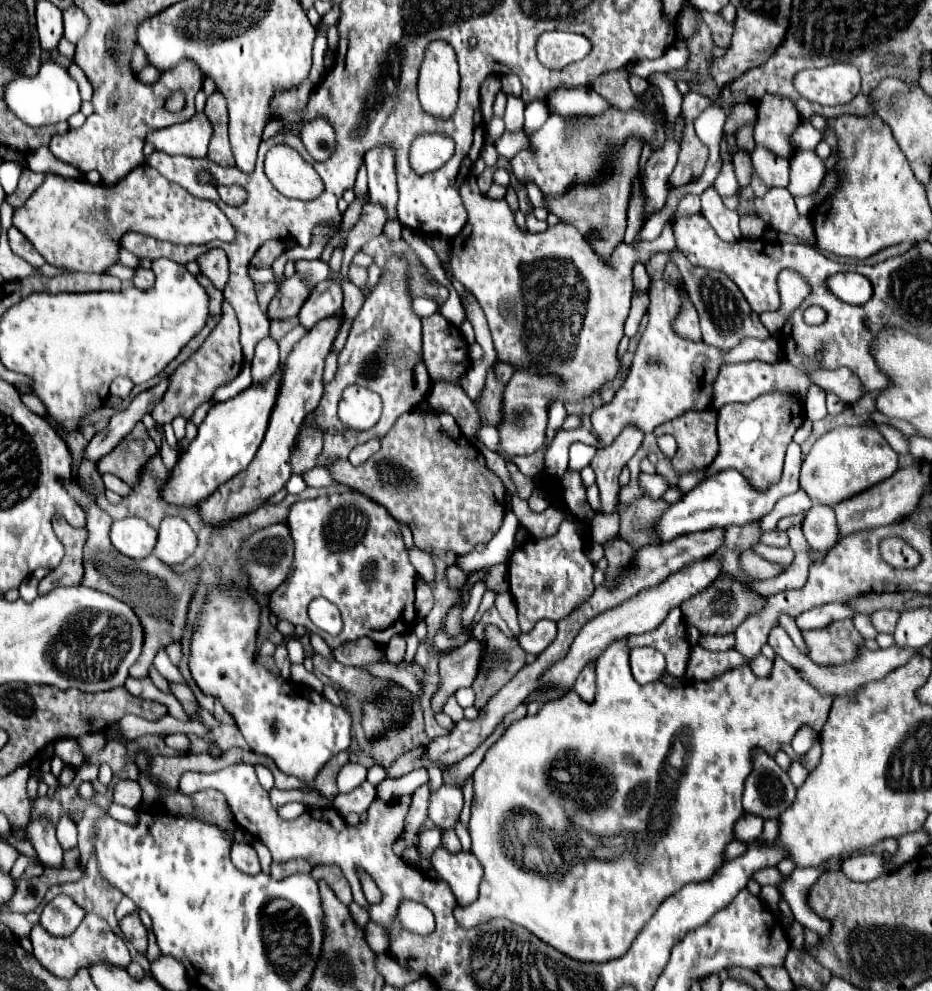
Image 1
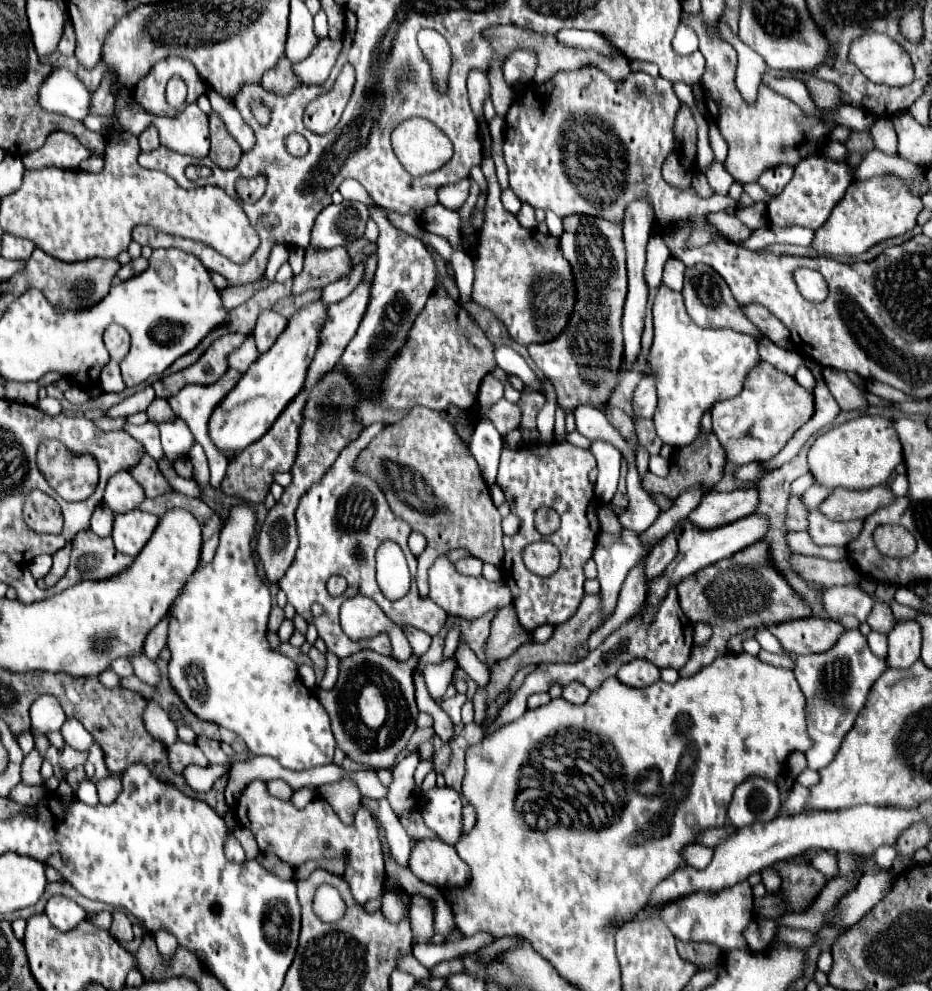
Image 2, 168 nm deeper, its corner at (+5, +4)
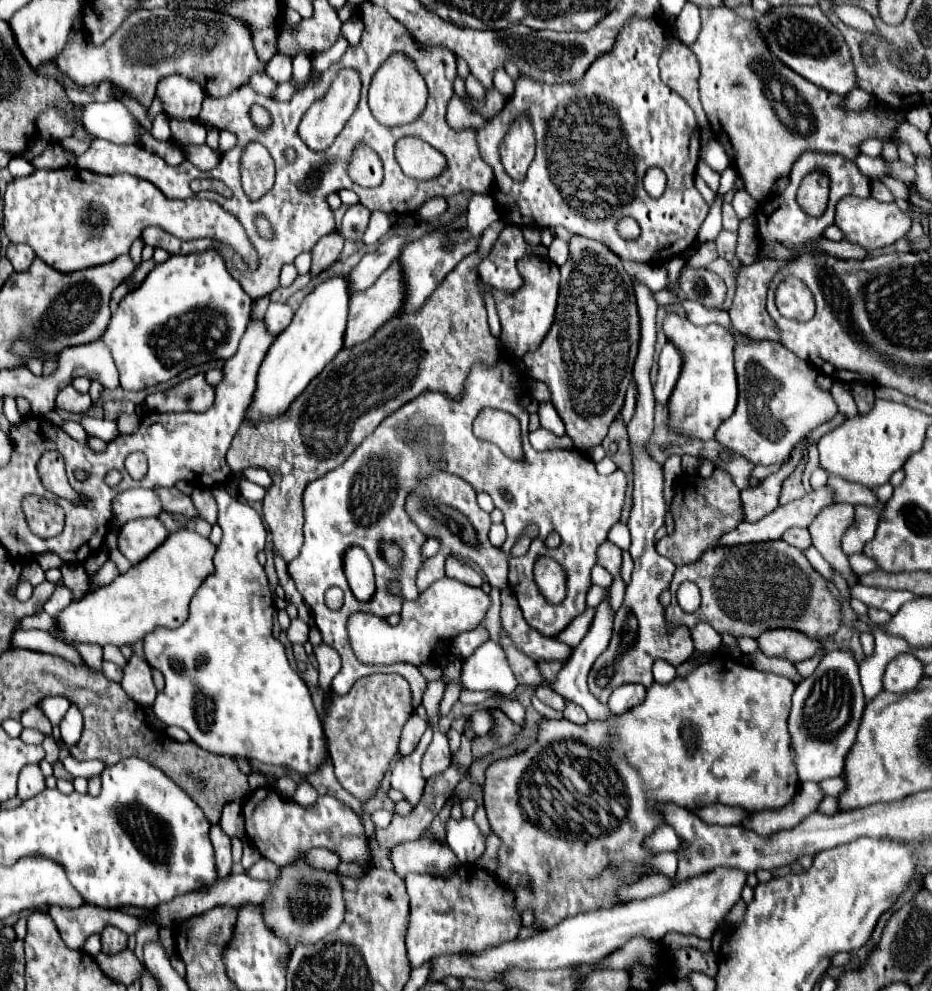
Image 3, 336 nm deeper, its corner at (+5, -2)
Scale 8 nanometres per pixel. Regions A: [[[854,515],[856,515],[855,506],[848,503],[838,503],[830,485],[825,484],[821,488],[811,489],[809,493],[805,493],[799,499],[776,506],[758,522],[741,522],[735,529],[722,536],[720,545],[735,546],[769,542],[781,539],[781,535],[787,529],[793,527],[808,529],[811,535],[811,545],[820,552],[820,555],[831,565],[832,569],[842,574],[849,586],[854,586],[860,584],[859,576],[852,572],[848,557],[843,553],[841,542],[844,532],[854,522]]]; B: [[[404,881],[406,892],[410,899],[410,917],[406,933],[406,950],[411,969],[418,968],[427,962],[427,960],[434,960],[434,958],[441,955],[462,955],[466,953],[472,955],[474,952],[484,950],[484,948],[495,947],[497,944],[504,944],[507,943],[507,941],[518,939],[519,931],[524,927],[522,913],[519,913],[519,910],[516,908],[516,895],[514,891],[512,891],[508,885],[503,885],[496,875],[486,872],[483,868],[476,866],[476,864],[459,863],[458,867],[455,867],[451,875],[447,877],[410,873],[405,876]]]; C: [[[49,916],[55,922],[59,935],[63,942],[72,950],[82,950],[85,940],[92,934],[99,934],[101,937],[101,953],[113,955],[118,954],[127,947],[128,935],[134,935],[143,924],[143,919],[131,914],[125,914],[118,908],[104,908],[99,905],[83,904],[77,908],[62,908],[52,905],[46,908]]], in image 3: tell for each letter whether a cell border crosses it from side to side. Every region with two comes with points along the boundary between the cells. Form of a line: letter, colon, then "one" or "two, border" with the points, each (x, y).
A: two, border (836, 503), (825, 507), (810, 522), (807, 526), (808, 528)
B: one
C: two, border (100, 934), (108, 925), (113, 925), (127, 935)

